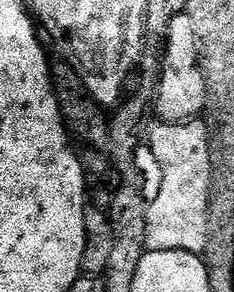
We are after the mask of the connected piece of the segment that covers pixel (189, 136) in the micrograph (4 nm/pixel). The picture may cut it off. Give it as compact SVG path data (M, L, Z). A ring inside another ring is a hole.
M201 120L183 121L181 123L158 123L150 133L150 149L158 160L158 169L162 172L162 182L158 185L158 194L149 202L145 248L149 251L188 251L195 255L205 254L208 243L208 207L210 206L210 136L206 134L205 124Z

